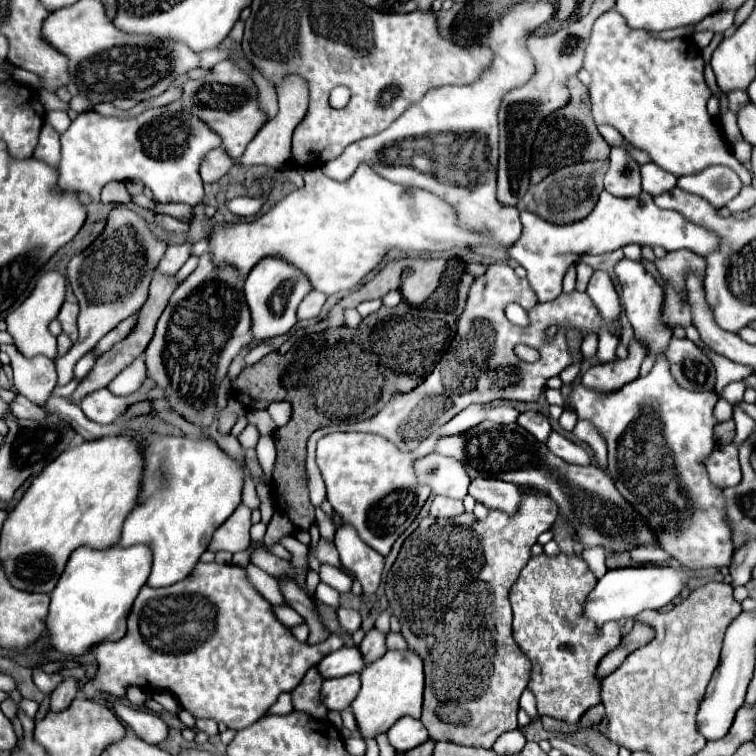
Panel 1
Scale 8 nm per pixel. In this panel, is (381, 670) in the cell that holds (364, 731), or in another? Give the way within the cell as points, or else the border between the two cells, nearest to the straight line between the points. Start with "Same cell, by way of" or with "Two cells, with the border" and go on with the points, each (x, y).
Same cell, by way of (379, 703)

